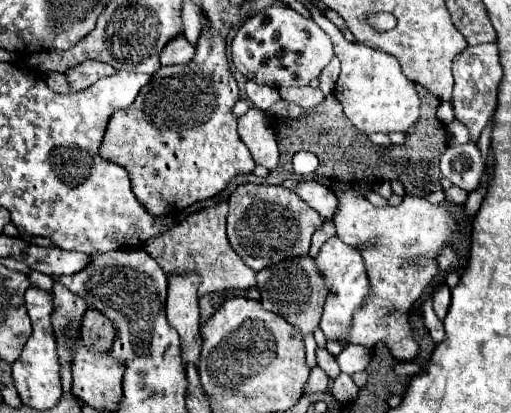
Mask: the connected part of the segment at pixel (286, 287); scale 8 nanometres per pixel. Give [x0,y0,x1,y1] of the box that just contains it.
[257,255,327,335]

